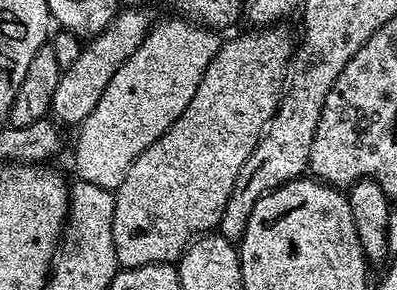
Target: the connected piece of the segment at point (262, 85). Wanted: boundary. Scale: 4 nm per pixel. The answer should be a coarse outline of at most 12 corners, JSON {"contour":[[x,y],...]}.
{"contour":[[294,34],[221,45],[114,191],[120,268],[219,227]]}

